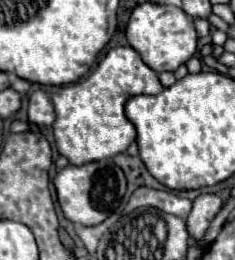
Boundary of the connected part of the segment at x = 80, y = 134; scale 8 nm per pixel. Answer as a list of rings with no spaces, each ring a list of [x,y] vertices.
[[[131,46],[111,48],[97,68],[81,82],[59,88],[51,96],[55,106],[55,144],[61,156],[73,166],[117,156],[135,140],[135,126],[125,118],[123,106],[137,94],[159,94],[163,90],[157,72],[153,72]]]

